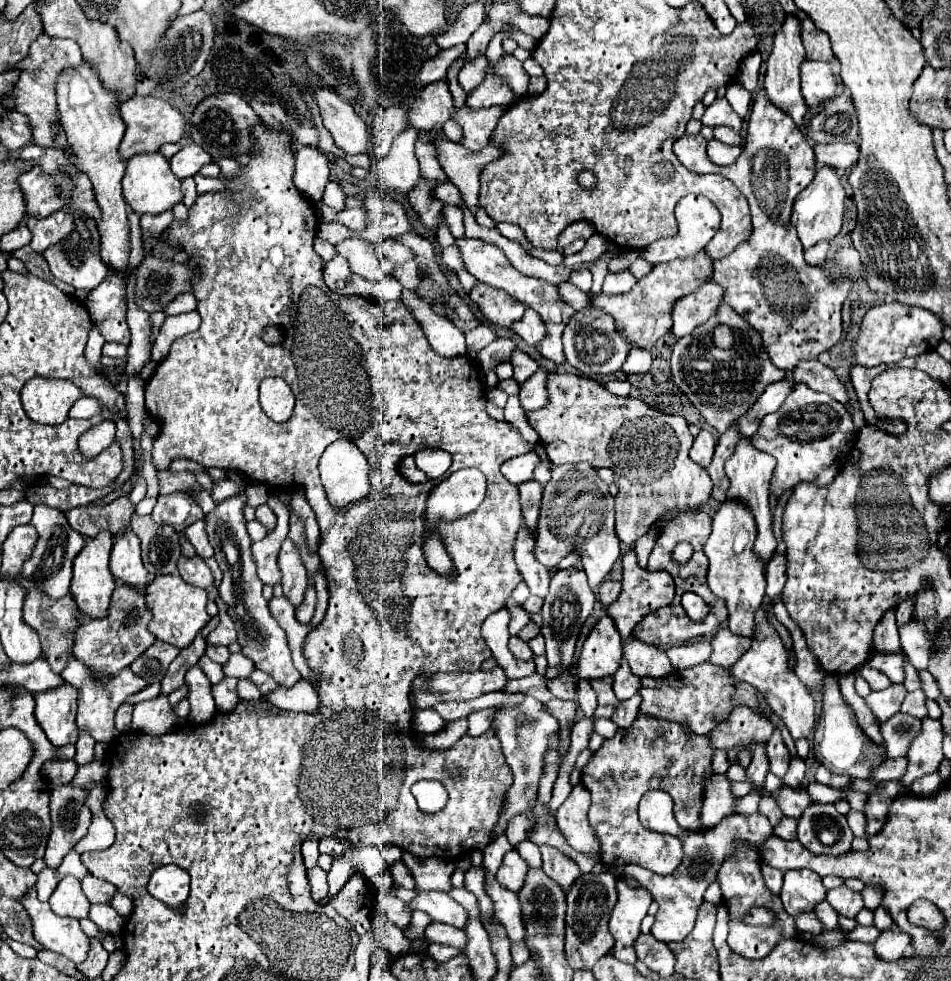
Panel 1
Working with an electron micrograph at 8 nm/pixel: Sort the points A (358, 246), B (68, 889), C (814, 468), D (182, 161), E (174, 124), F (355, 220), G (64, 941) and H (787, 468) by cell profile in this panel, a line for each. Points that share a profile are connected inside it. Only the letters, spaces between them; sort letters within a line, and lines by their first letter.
A
B
C H
D
E
F
G

